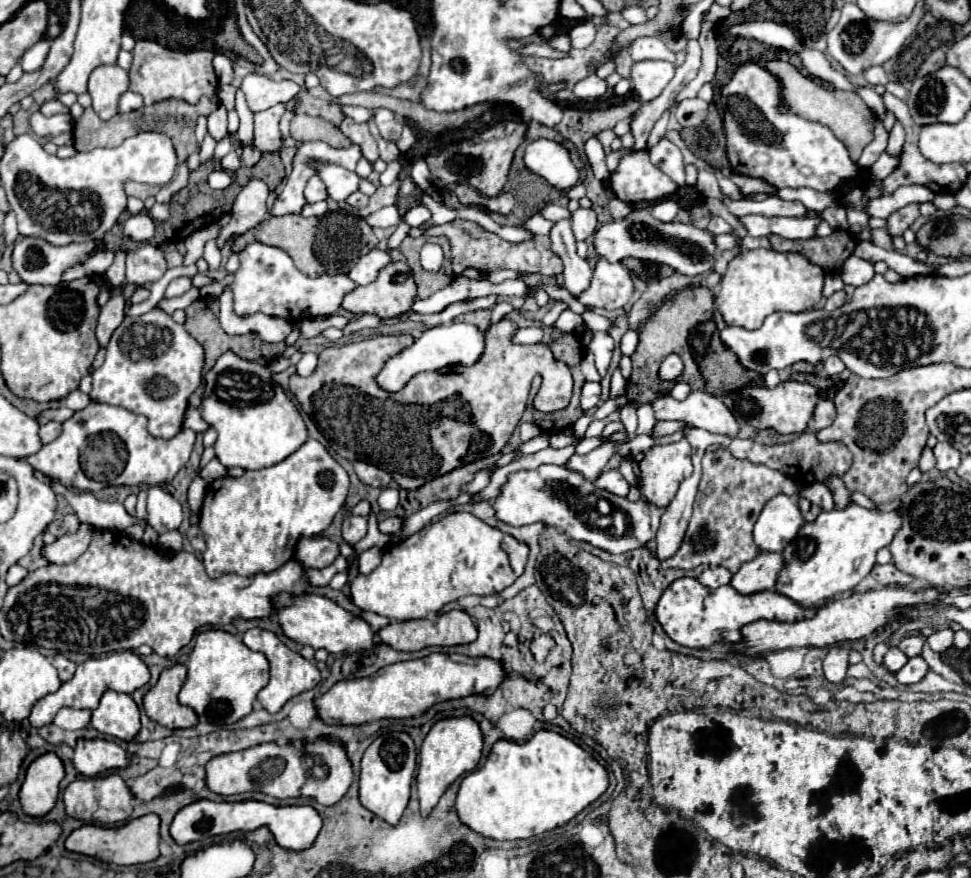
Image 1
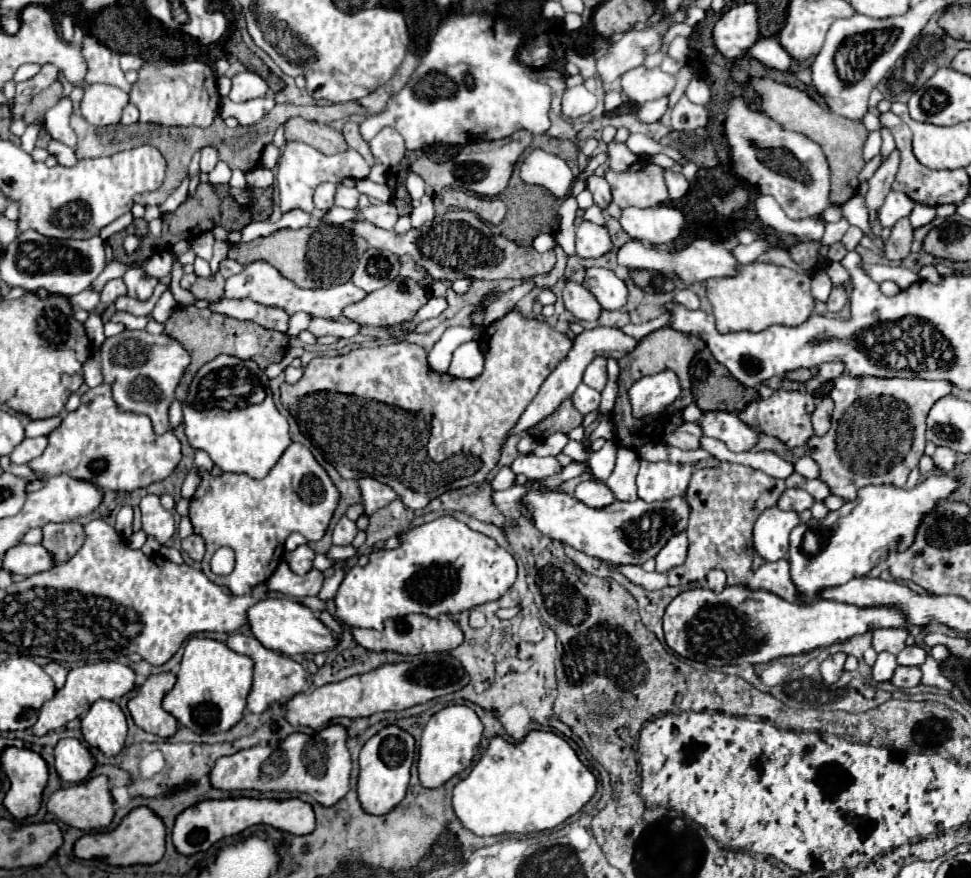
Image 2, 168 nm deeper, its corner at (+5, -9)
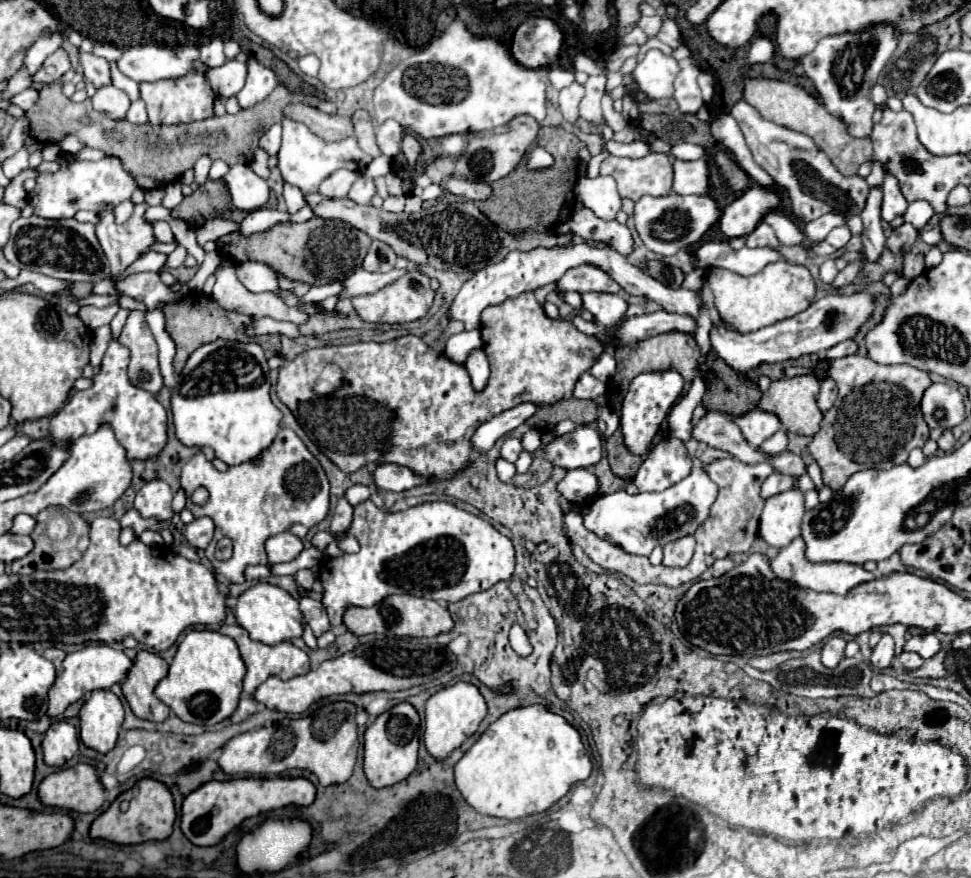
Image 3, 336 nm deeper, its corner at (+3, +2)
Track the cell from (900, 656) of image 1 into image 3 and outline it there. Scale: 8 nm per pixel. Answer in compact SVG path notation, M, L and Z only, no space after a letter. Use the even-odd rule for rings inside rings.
M882 635L880 643L872 649L872 667L876 669L884 669L884 667L890 667L892 661L894 661L894 641L890 635Z

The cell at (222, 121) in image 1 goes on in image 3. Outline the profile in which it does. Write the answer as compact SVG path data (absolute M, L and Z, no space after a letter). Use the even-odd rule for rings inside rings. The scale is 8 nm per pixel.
M200 157L194 165L194 181L198 185L202 185L206 179L208 179L208 171L210 171L210 165L212 165L212 159L208 157Z

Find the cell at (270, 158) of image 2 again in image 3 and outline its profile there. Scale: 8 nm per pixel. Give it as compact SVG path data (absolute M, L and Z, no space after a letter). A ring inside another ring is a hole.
M258 149L256 155L254 155L254 159L252 159L252 163L250 163L250 167L252 167L252 171L254 171L258 177L268 179L268 177L270 177L270 169L268 169L268 153L266 153L264 149Z

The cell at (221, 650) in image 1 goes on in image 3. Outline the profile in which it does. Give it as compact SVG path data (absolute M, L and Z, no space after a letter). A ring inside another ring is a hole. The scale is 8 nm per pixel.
M190 631L178 645L166 677L156 685L154 693L164 701L176 717L186 723L212 727L228 719L238 707L242 693L242 677L246 673L244 661L236 651L236 643L218 631Z

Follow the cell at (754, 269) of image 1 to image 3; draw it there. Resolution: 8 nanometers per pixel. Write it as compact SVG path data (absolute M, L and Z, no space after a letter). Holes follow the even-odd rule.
M788 261L770 263L764 271L750 277L712 267L706 273L706 283L714 293L714 303L722 321L732 325L740 333L752 333L792 315L798 315L814 301L816 295L816 283L810 271L802 265L792 265Z

